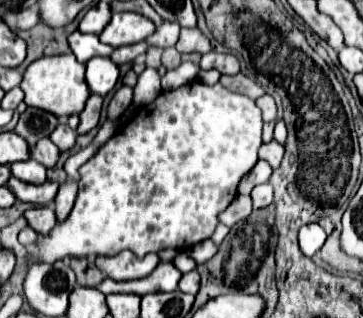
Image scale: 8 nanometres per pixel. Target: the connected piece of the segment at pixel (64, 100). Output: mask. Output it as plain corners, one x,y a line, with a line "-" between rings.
72,53
66,55
50,55
40,57
34,63
28,65
24,79
20,83
20,89
26,95
28,107
42,107
44,111
56,113
58,117
68,117
72,113
80,113
90,97
86,79
84,79
84,63
76,61

